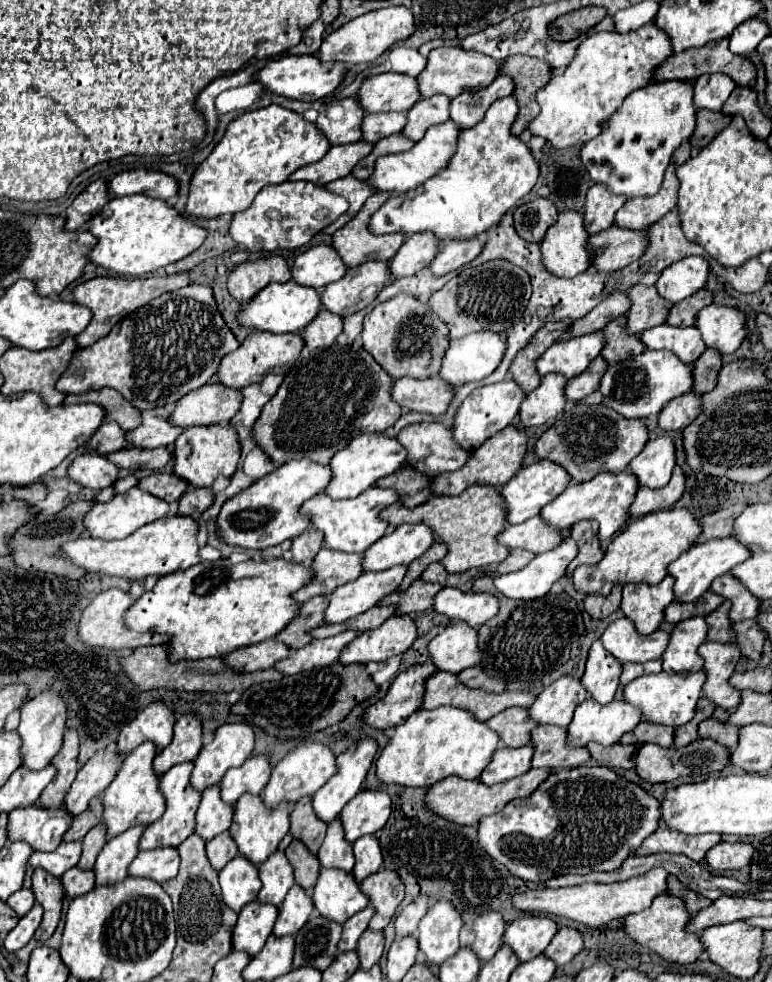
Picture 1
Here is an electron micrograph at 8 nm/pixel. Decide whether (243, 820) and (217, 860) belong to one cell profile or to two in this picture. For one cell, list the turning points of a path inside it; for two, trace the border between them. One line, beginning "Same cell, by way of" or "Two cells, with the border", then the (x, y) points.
Two cells, with the border (229, 831), (230, 835), (232, 836), (232, 839), (234, 840), (234, 843), (236, 843), (236, 847), (238, 848), (239, 854)

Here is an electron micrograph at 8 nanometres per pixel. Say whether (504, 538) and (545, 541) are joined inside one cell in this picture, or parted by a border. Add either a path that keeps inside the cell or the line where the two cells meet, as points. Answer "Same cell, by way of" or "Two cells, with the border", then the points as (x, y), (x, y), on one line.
Same cell, by way of (525, 537)

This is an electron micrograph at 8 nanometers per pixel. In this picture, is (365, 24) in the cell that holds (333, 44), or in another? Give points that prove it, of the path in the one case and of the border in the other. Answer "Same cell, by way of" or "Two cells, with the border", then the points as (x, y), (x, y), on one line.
Same cell, by way of (352, 30)

